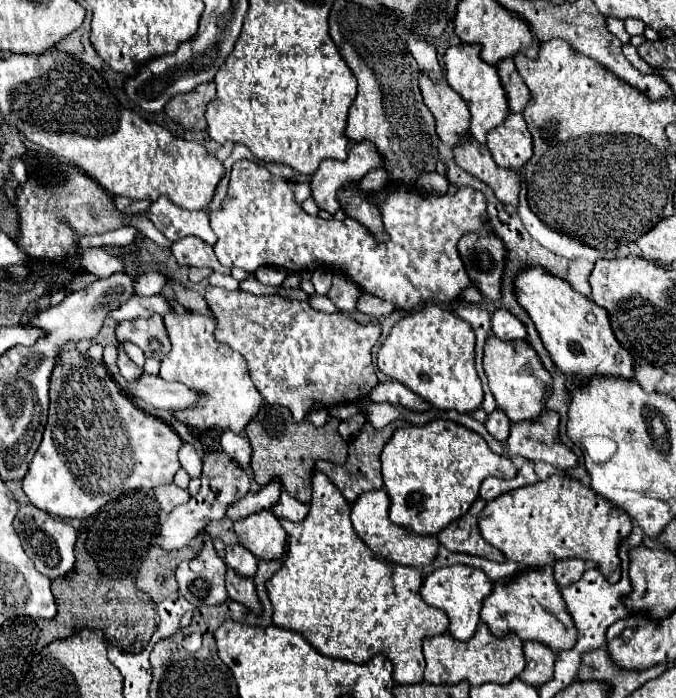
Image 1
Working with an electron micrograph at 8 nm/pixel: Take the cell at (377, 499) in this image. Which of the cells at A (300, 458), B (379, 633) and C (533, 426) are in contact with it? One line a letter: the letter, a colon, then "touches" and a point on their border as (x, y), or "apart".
A: apart
B: touches (370, 548)
C: apart

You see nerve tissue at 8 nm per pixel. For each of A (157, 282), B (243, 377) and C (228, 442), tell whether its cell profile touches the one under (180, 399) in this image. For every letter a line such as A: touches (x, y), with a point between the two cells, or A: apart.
A: apart
B: touches (186, 386)
C: apart

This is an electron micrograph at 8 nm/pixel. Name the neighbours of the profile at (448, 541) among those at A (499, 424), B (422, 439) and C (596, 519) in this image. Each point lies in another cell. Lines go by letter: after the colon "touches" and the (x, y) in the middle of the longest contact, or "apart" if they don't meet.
A: apart
B: touches (458, 517)
C: touches (484, 538)

